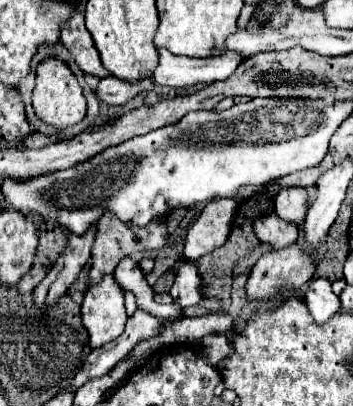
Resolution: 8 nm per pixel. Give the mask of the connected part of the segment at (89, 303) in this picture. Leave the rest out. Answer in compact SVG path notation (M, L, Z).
M107 276L103 282L87 288L81 306L81 318L89 332L91 348L99 348L123 332L127 322L125 292L113 276Z

